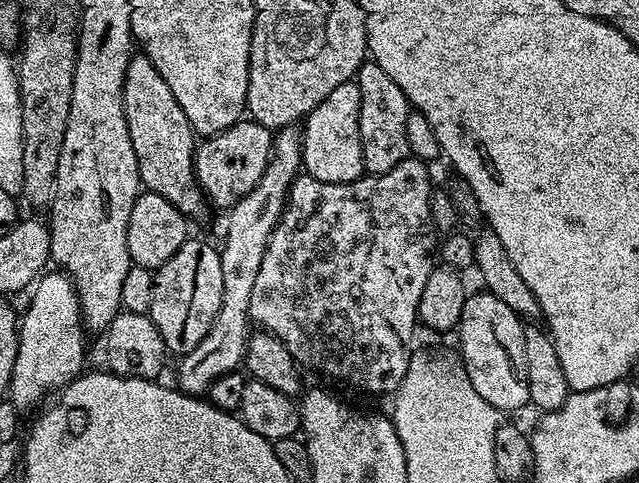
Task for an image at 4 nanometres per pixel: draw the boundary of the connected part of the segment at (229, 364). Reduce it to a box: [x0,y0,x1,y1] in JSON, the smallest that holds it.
[177,126,302,397]

